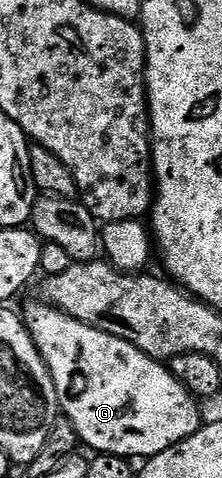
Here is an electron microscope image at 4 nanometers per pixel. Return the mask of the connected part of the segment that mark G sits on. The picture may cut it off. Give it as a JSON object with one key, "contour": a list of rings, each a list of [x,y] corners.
{"contour":[[[51,307],[43,308],[23,310],[22,320],[54,379],[63,416],[76,428],[77,438],[96,449],[92,451],[109,457],[147,459],[174,448],[179,441],[200,430],[202,418],[196,406],[199,405],[197,398],[174,379],[165,362],[138,351],[126,339],[91,329],[86,323]]]}

